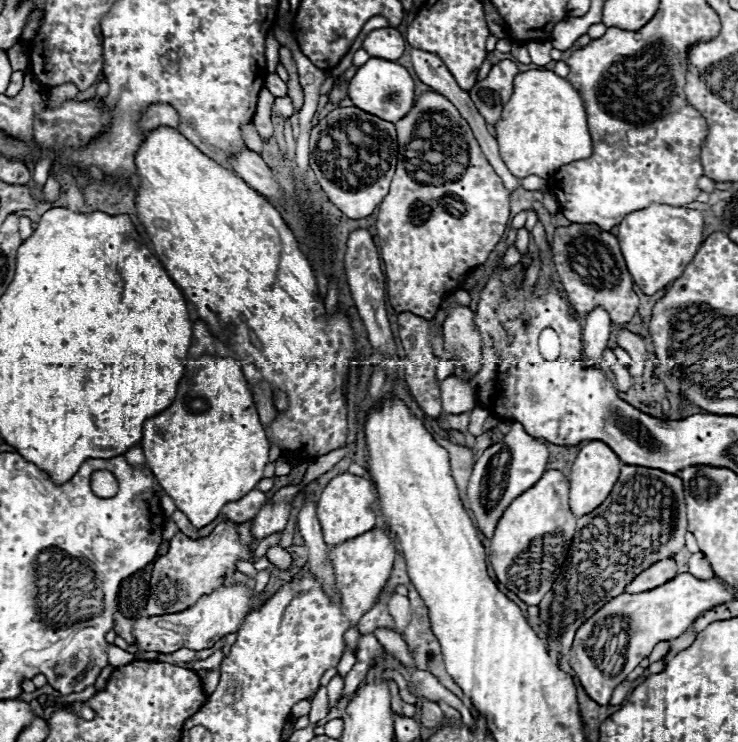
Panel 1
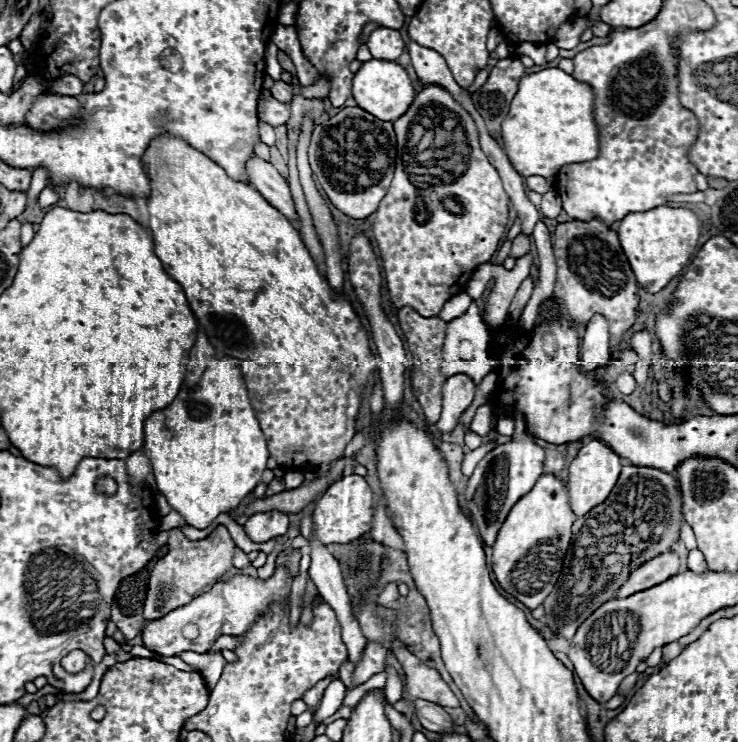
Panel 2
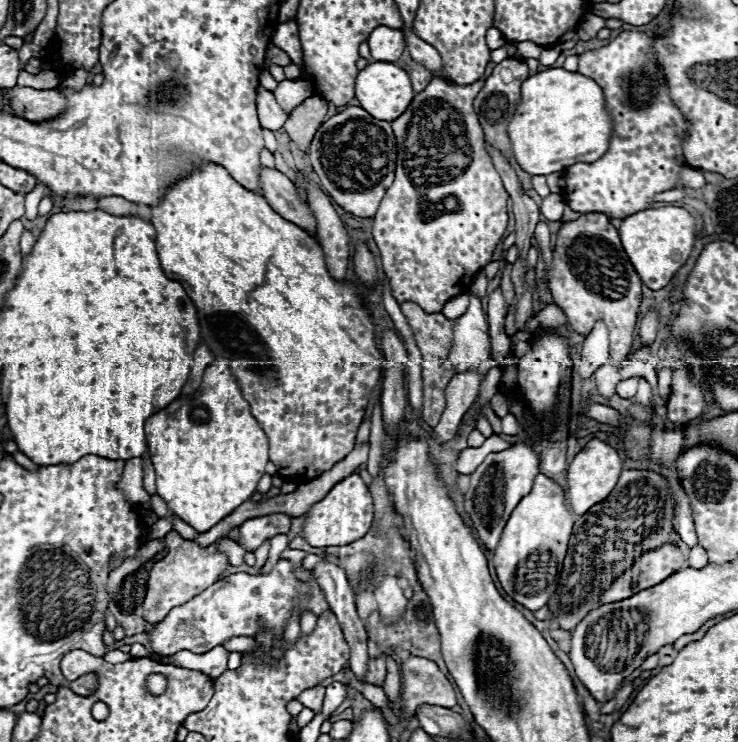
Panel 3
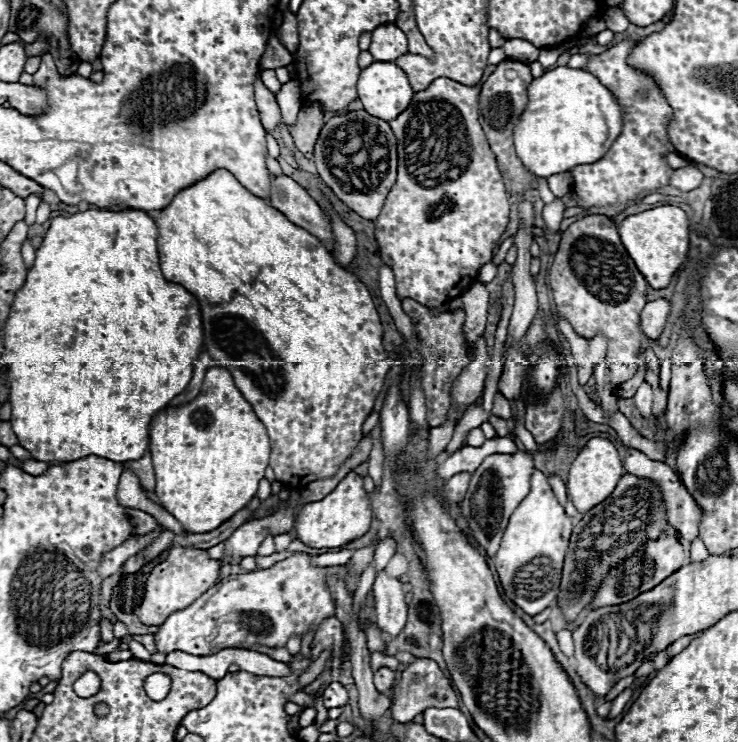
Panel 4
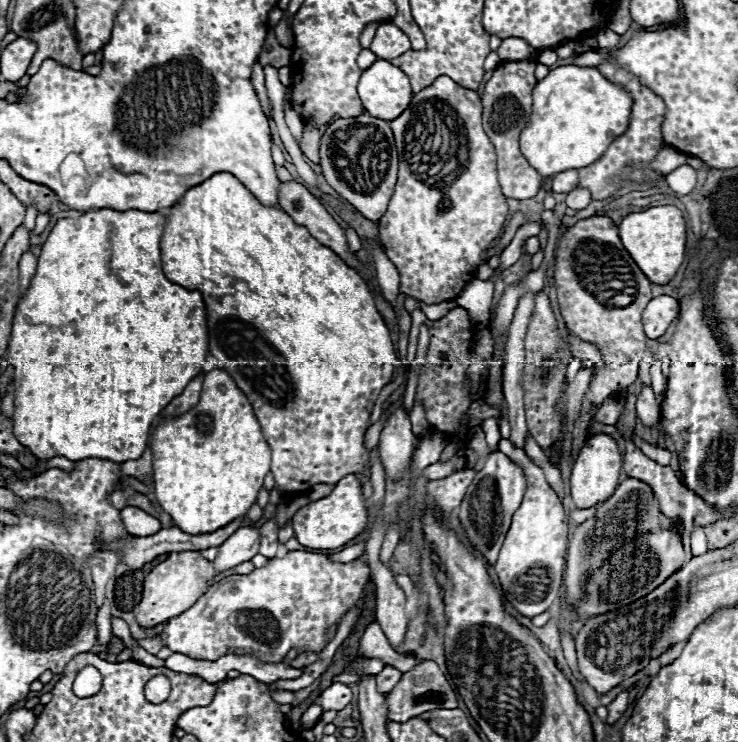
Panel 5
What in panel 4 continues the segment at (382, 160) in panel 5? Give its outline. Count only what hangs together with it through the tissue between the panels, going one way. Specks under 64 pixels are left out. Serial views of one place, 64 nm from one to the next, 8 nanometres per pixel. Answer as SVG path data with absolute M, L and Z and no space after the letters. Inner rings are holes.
M352 110L344 116L330 118L320 130L314 146L314 162L320 178L332 192L366 220L376 220L388 190L396 182L396 138L388 122L370 116L364 110Z

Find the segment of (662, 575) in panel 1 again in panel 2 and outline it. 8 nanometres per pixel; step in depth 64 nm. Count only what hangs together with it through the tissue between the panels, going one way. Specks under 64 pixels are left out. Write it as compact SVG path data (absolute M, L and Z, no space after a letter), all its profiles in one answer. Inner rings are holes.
M668 550L664 554L658 554L656 558L644 562L644 566L638 566L620 586L620 590L616 590L614 598L626 598L628 594L648 590L648 588L668 580L672 574L678 572L678 568L680 568L680 558L676 552Z

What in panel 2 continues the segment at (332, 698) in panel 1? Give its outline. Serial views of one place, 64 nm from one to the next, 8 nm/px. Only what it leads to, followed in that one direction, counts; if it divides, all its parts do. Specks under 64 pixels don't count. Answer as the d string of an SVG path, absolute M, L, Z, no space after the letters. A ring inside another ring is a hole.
M332 680L328 684L328 688L324 692L324 698L322 698L318 710L314 712L314 726L318 726L322 720L332 716L342 706L344 694L346 694L346 686L340 680Z

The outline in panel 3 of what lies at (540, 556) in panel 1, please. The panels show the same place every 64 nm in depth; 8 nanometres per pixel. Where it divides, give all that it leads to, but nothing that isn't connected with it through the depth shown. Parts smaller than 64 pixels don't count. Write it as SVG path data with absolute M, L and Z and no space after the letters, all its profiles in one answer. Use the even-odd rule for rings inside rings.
M538 474L532 492L520 500L520 504L508 518L500 544L494 552L494 568L504 592L526 610L536 612L544 608L556 592L560 580L558 572L562 570L562 560L566 556L572 526L574 516L564 508L562 488L552 478Z

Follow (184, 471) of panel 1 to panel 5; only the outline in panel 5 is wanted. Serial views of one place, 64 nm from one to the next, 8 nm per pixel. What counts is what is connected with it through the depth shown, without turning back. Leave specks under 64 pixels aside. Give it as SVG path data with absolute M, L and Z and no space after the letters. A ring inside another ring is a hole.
M212 370L204 376L202 396L196 408L158 424L152 434L152 454L156 502L186 534L210 534L212 530L220 530L228 522L246 516L256 504L264 476L270 472L270 446L262 436L262 428L248 398L224 370Z

